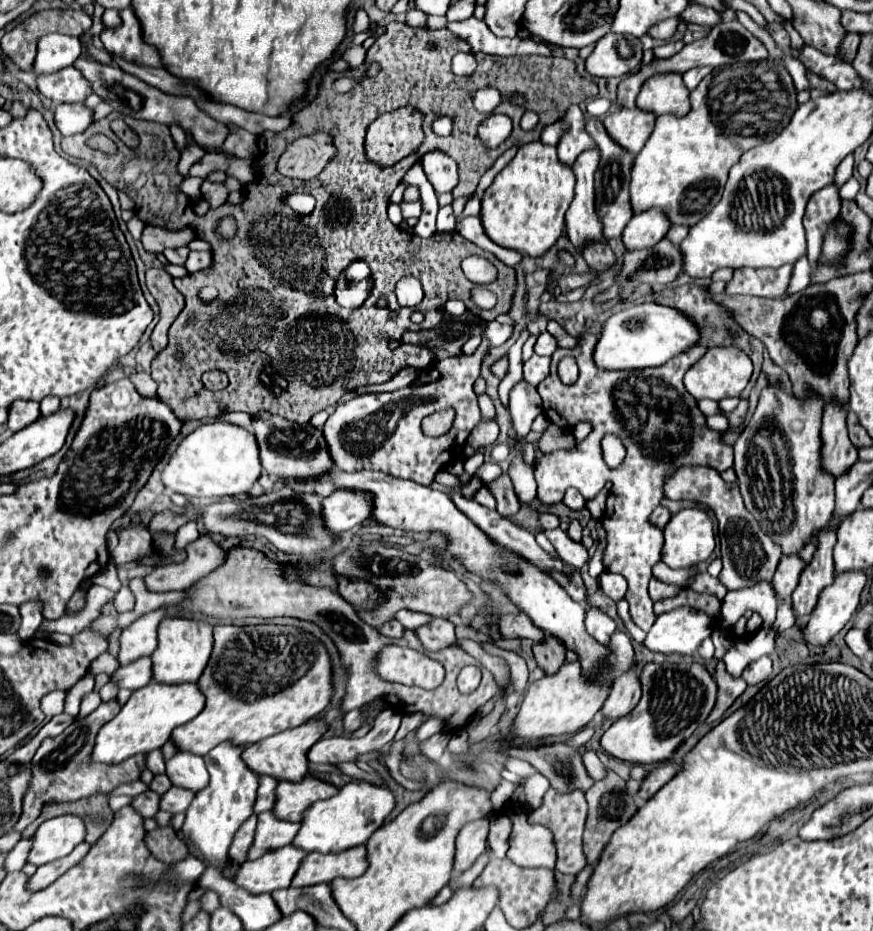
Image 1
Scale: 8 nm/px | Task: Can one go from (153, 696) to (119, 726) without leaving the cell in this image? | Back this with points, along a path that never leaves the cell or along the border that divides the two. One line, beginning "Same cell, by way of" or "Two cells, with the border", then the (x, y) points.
Same cell, by way of (154, 716)

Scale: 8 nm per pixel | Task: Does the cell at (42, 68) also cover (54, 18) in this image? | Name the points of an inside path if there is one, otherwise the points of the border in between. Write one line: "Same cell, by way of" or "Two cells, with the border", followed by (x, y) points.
Two cells, with the border (33, 71), (38, 41), (42, 37), (49, 34), (66, 34), (82, 40)

